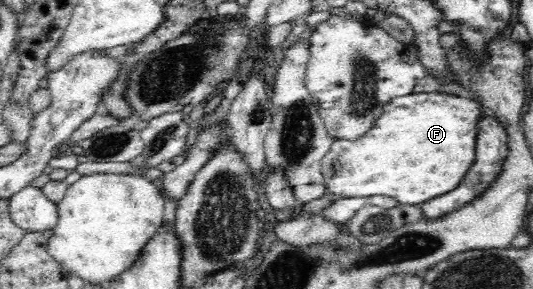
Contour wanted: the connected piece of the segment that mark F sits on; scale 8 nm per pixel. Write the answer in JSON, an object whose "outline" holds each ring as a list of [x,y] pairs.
{"outline":[[[438,92],[411,93],[392,98],[381,107],[381,114],[370,124],[363,136],[348,140],[335,138],[331,148],[322,158],[322,175],[326,188],[336,198],[369,198],[389,196],[399,204],[415,206],[427,202],[440,194],[453,190],[457,182],[472,164],[477,142],[478,116],[481,103],[475,98],[459,98]]]}

